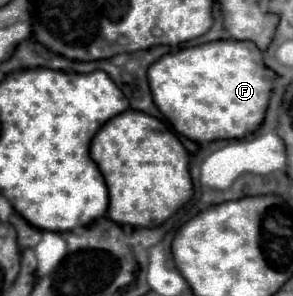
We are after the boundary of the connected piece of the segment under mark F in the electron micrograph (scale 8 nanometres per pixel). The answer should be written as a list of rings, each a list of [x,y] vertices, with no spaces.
[[[210,41],[196,47],[186,47],[176,53],[162,55],[148,67],[148,83],[152,99],[160,113],[170,121],[176,133],[192,141],[216,141],[216,139],[244,139],[254,133],[268,109],[274,71],[270,71],[260,51],[250,41]]]

